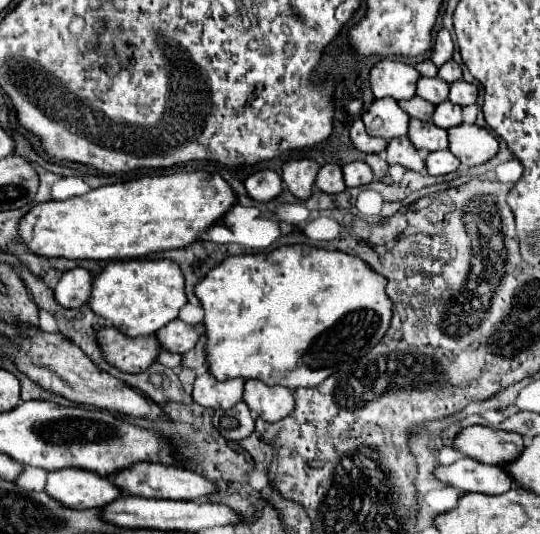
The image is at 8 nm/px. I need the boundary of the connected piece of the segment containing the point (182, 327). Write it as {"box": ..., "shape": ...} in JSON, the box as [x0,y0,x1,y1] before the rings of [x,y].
{"box":[156,320,198,354],"shape":[[[172,320],[168,326],[162,326],[156,332],[156,338],[162,346],[162,350],[166,352],[174,352],[174,354],[184,354],[190,348],[194,348],[194,344],[198,342],[198,332],[184,324],[182,320]]]}

